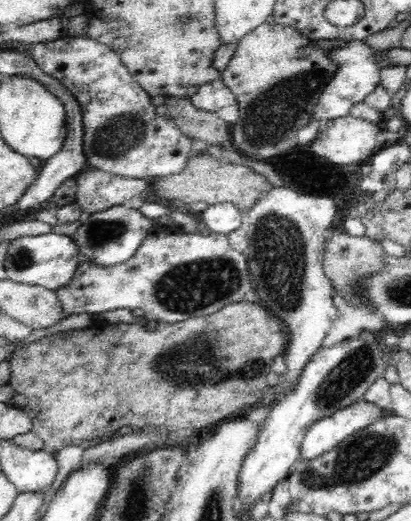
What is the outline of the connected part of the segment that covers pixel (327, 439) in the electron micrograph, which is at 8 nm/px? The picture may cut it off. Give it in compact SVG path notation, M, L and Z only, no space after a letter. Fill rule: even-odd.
M361 400L341 408L331 416L320 418L304 434L300 448L302 460L312 461L331 452L345 437L369 426L376 419L387 417L391 409Z

